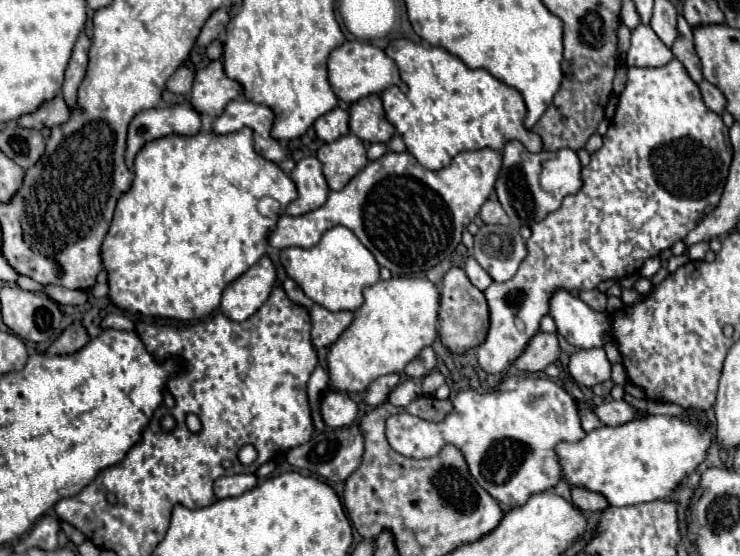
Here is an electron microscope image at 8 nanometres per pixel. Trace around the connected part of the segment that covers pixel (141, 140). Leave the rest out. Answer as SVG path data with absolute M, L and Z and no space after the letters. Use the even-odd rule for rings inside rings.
M186 102L170 108L152 108L134 116L128 128L126 142L126 164L132 168L136 152L162 136L184 134L186 138L200 130L200 114Z

